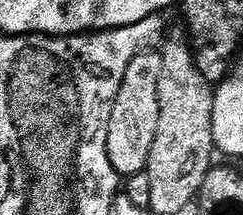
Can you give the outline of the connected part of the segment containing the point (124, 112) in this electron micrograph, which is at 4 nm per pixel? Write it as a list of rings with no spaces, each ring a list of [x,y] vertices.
[[[148,51],[137,55],[125,71],[121,91],[113,103],[109,119],[109,163],[118,171],[120,178],[128,179],[144,172],[150,159],[153,141],[157,135],[159,118],[159,92],[157,83],[161,83],[162,52]]]

